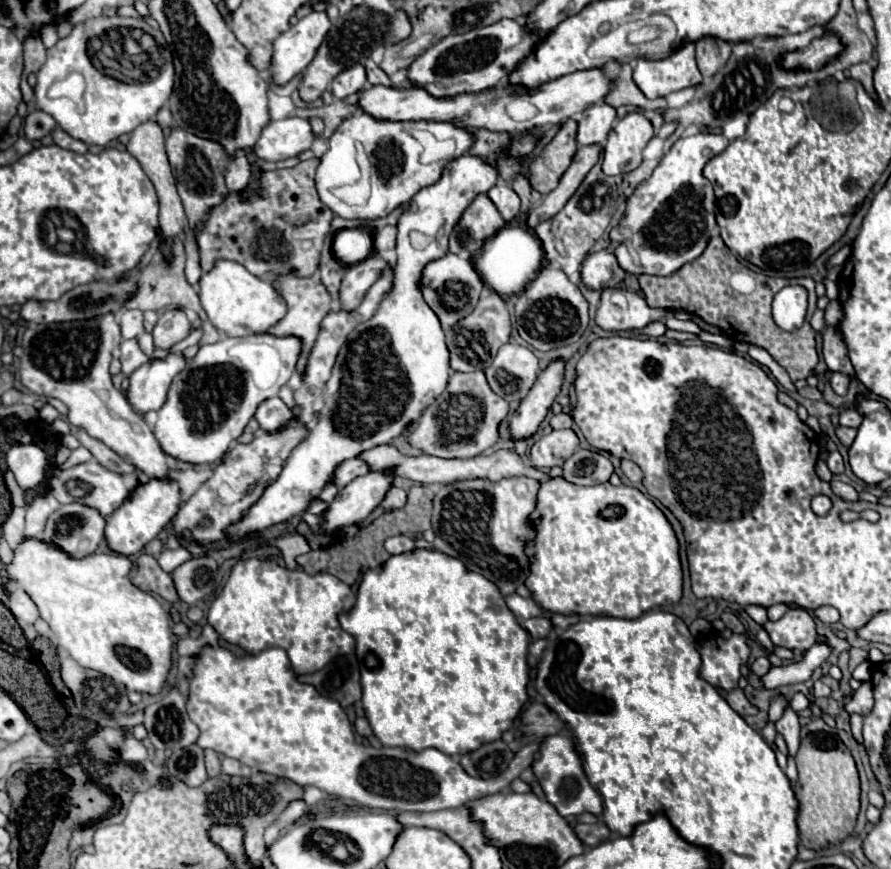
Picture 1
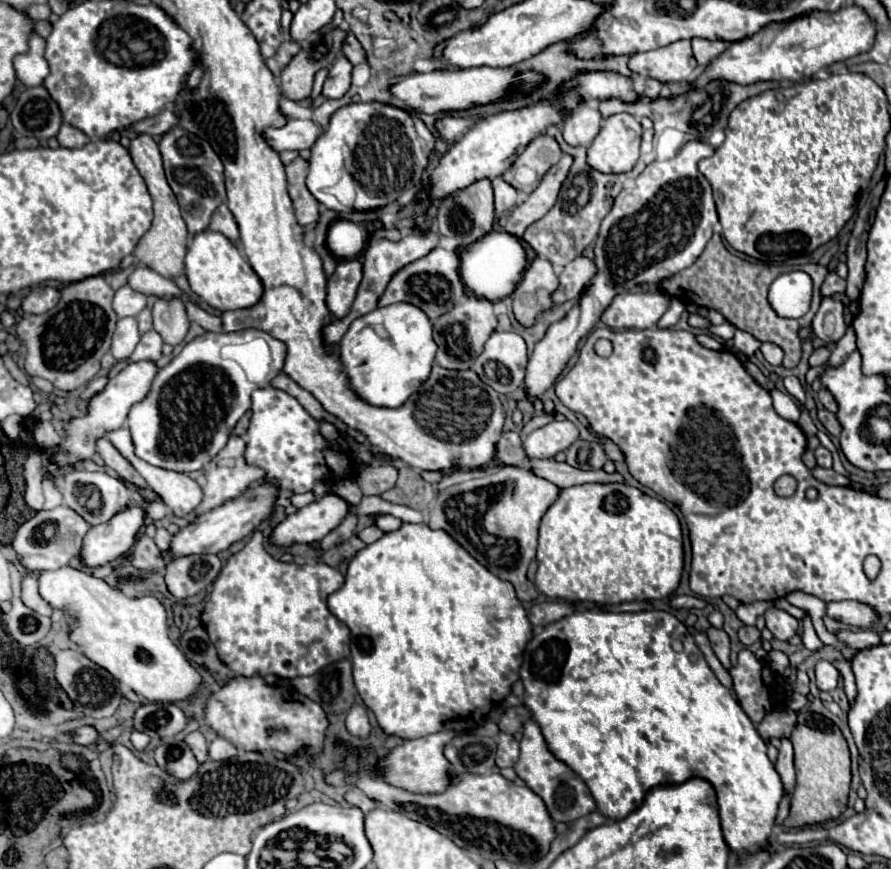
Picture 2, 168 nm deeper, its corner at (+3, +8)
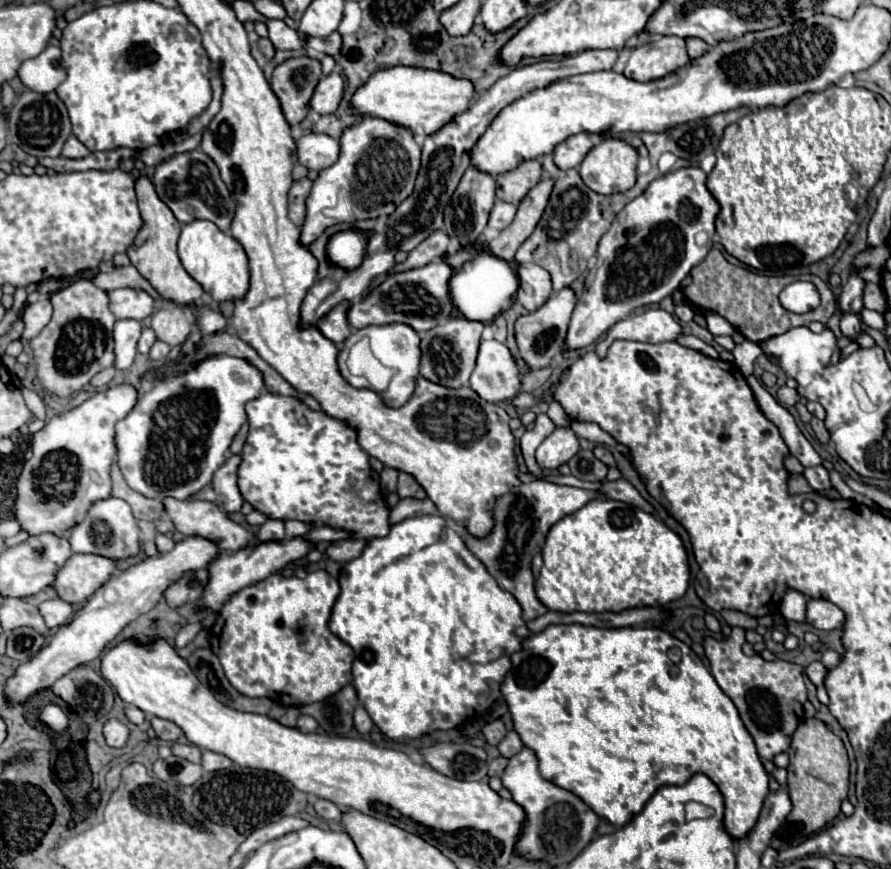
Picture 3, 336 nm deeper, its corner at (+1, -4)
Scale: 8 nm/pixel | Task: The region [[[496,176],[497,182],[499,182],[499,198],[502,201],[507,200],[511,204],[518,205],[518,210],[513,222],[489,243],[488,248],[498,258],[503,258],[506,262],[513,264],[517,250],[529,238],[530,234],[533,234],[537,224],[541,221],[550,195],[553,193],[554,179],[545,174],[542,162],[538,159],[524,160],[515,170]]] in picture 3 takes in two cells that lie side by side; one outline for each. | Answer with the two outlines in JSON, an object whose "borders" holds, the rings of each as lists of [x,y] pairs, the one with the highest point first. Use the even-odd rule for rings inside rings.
{"borders":[[[[538,159],[524,160],[510,172],[496,175],[499,182],[499,198],[518,205],[531,188],[542,180],[545,171]]],[[[545,174],[542,180],[529,190],[525,199],[518,204],[517,215],[513,222],[489,243],[488,248],[495,256],[513,264],[517,250],[530,234],[533,234],[537,224],[541,221],[553,188],[554,179]]]]}

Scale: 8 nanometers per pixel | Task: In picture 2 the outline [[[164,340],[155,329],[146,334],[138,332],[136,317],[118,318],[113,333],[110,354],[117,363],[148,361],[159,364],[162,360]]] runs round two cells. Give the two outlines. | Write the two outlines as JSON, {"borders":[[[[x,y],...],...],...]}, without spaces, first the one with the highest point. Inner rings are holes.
{"borders":[[[[126,316],[118,318],[115,333],[113,333],[110,354],[112,354],[117,363],[128,362],[137,344],[140,334],[138,332],[138,322],[136,317]]],[[[155,329],[149,330],[146,334],[140,335],[133,354],[128,358],[128,362],[148,361],[159,364],[162,360],[162,347],[164,340]]]]}

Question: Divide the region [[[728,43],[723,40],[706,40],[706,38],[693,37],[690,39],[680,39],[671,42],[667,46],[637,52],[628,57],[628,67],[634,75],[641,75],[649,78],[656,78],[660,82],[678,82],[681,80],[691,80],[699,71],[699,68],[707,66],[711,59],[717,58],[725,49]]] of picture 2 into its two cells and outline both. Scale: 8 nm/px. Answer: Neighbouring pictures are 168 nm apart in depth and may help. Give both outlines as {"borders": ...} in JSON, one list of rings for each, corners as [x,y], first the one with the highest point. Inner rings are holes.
{"borders":[[[[690,38],[692,53],[697,61],[698,67],[702,68],[711,62],[711,59],[717,58],[725,49],[728,43],[723,40],[706,40],[706,38]]],[[[690,39],[632,54],[628,57],[628,67],[633,76],[656,78],[666,83],[691,80],[699,71]]]]}

